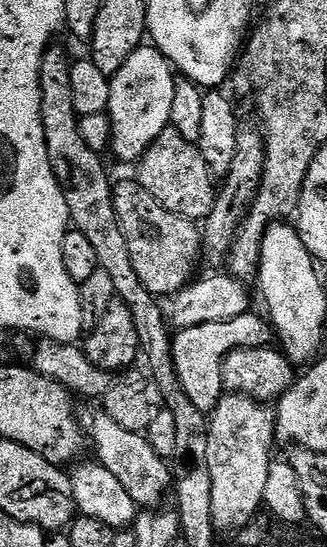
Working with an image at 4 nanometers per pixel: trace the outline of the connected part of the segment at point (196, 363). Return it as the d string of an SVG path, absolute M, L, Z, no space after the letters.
M249 313L226 321L185 327L175 332L172 352L174 365L178 369L178 381L186 397L190 397L190 401L194 401L198 409L211 413L224 398L226 392L222 381L222 365L231 351L243 347L267 347L273 342L274 328L263 314L260 315Z

